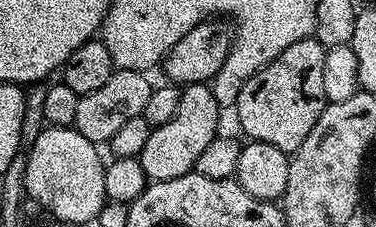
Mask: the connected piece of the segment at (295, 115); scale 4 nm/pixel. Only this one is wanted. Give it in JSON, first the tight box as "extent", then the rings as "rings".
{"extent":[236,38,328,154],"rings":[[[311,38],[309,40],[301,40],[300,42],[292,42],[292,46],[288,46],[288,50],[284,50],[275,58],[274,61],[268,62],[263,69],[260,69],[258,73],[255,73],[248,82],[245,82],[243,89],[239,92],[239,98],[236,103],[236,107],[240,114],[240,123],[243,127],[242,136],[249,138],[250,140],[259,140],[260,142],[268,142],[268,146],[276,146],[276,150],[281,152],[292,154],[294,151],[302,145],[304,138],[308,138],[308,134],[312,134],[312,126],[316,126],[316,118],[320,118],[320,114],[326,109],[328,103],[328,52],[322,44],[318,41],[318,38]]]}

